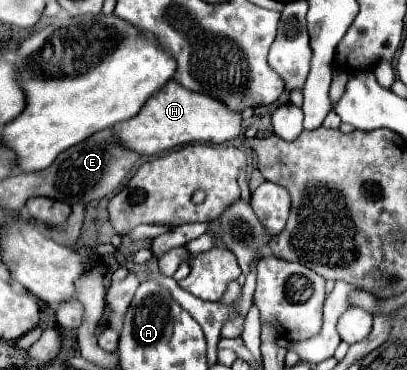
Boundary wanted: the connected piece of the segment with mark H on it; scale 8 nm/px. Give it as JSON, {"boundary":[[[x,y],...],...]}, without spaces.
{"boundary":[[[170,80],[144,104],[134,118],[116,124],[114,132],[126,148],[142,156],[158,156],[190,142],[222,144],[238,138],[242,132],[242,112],[232,112],[230,108],[224,108],[220,100],[212,100],[212,96],[204,96],[202,92],[190,92]]]}

